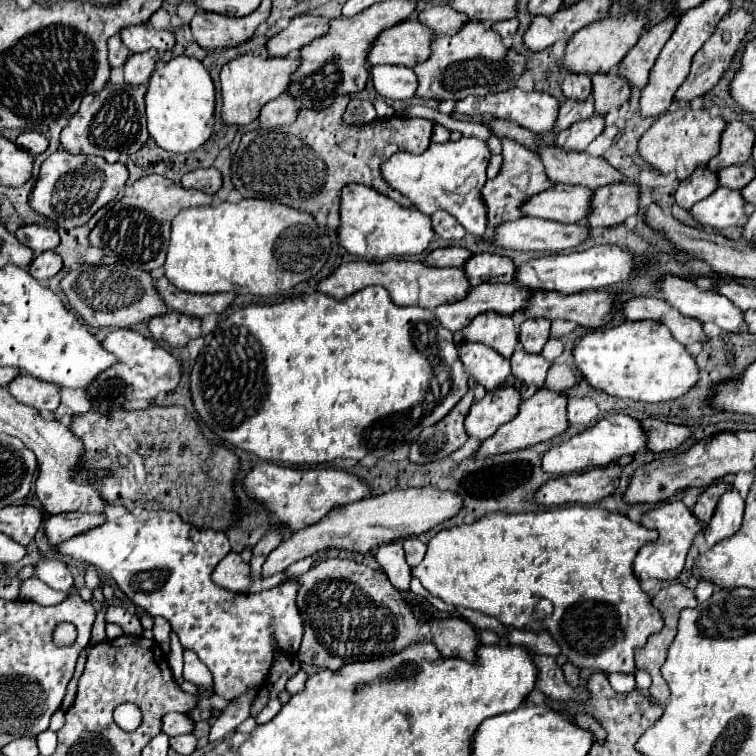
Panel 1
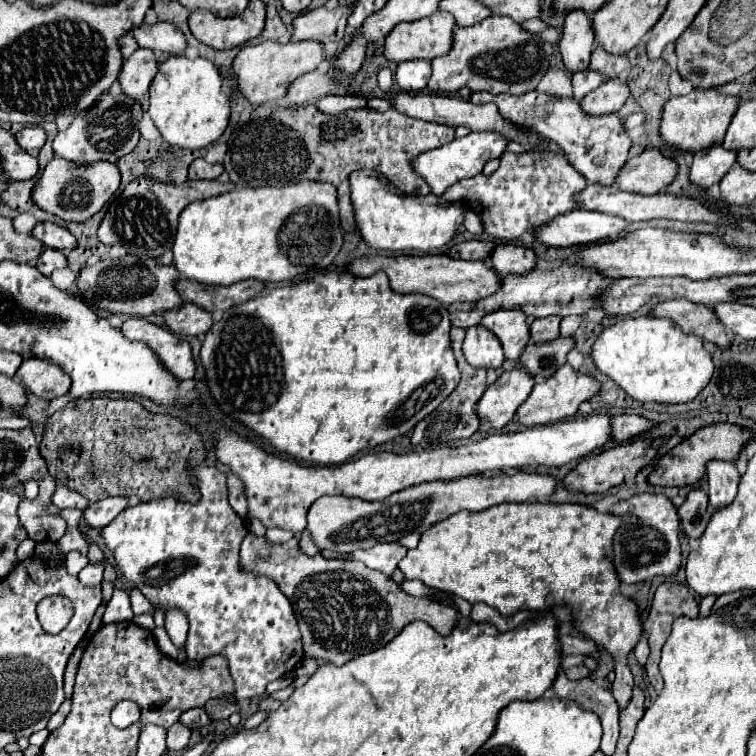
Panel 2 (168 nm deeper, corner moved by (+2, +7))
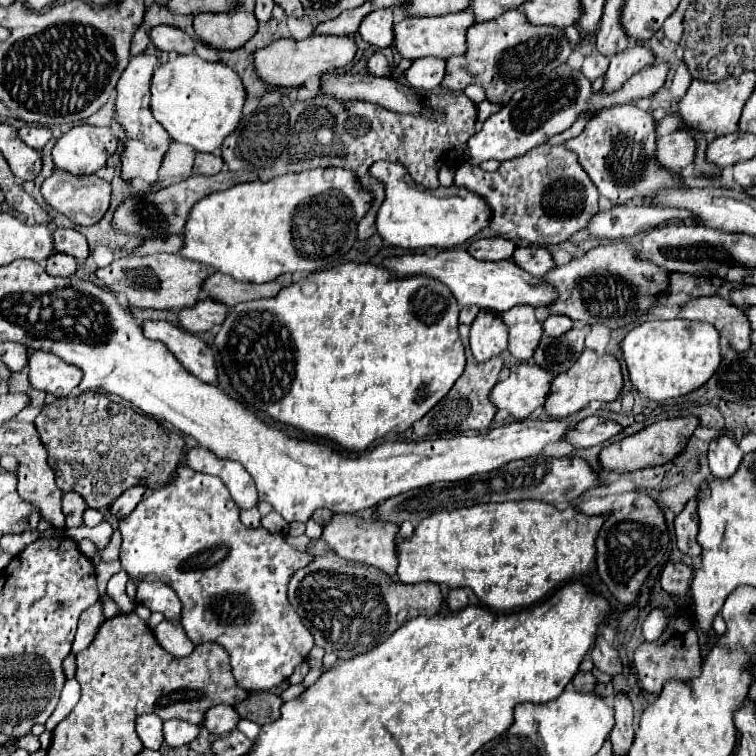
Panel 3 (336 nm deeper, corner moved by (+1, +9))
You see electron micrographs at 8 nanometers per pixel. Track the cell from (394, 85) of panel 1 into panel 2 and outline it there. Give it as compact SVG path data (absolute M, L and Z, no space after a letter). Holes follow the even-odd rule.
M414 59L414 61L404 61L396 67L396 73L394 73L394 79L398 83L398 87L402 91L408 91L408 93L416 93L420 89L426 87L428 79L430 79L430 63L428 61L420 61L420 59Z

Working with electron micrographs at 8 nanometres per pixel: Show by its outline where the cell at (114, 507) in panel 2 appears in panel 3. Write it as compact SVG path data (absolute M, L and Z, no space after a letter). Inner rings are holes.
M143 485L129 487L127 491L123 491L121 497L117 497L117 501L109 507L109 511L111 511L113 515L117 515L119 519L125 517L125 515L129 515L129 513L137 507L137 503L143 499L145 491L147 491L147 487L143 487Z

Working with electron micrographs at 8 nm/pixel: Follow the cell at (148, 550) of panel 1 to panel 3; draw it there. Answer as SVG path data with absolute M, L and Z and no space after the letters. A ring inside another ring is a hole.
M179 465L176 470L176 477L173 483L161 487L161 489L155 489L151 491L149 497L145 497L135 509L133 513L129 513L127 517L119 519L119 531L123 535L123 543L121 543L121 553L119 553L119 559L121 559L121 565L123 569L129 573L131 579L137 579L137 581L163 581L167 585L171 585L175 589L175 593L179 595L181 599L181 605L183 605L183 615L181 615L181 625L187 633L187 637L199 645L199 643L205 643L205 641L215 641L219 645L223 645L231 657L231 667L233 667L233 675L237 679L237 683L247 689L247 691L267 691L271 687L277 687L281 681L289 679L291 673L295 671L295 667L299 663L303 663L313 647L313 635L309 633L309 629L301 623L301 619L297 617L295 609L291 607L289 599L287 599L287 585L289 585L289 579L293 577L293 573L297 569L303 569L303 565L309 565L311 559L315 559L311 553L307 551L301 551L301 549L295 549L291 545L287 545L285 541L285 535L273 535L269 533L267 529L247 529L245 525L241 525L239 521L239 509L237 505L233 503L233 499L229 497L229 491L225 489L223 481L219 477L213 477L213 475L205 475L205 473L197 473L193 469L189 469L187 465Z

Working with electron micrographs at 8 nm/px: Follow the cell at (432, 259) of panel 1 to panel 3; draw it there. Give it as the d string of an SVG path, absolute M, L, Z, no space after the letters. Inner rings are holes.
M489 237L489 239L479 239L473 241L467 251L481 261L503 261L503 259L511 259L513 251L517 249L517 245L509 239L503 237Z

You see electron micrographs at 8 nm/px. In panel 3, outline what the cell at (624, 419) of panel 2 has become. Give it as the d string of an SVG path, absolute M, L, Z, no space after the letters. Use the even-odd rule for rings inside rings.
M593 415L593 417L587 417L587 419L579 421L577 425L573 425L573 433L569 433L569 437L565 437L565 441L571 443L575 449L593 447L593 445L605 443L619 431L621 431L621 425L617 425L615 421Z

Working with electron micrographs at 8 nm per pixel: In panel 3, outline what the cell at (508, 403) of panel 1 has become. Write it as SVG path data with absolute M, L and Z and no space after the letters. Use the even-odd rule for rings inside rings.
M513 365L511 375L495 385L491 401L497 409L507 409L515 419L525 419L545 403L551 381L553 373L547 373L539 365Z

